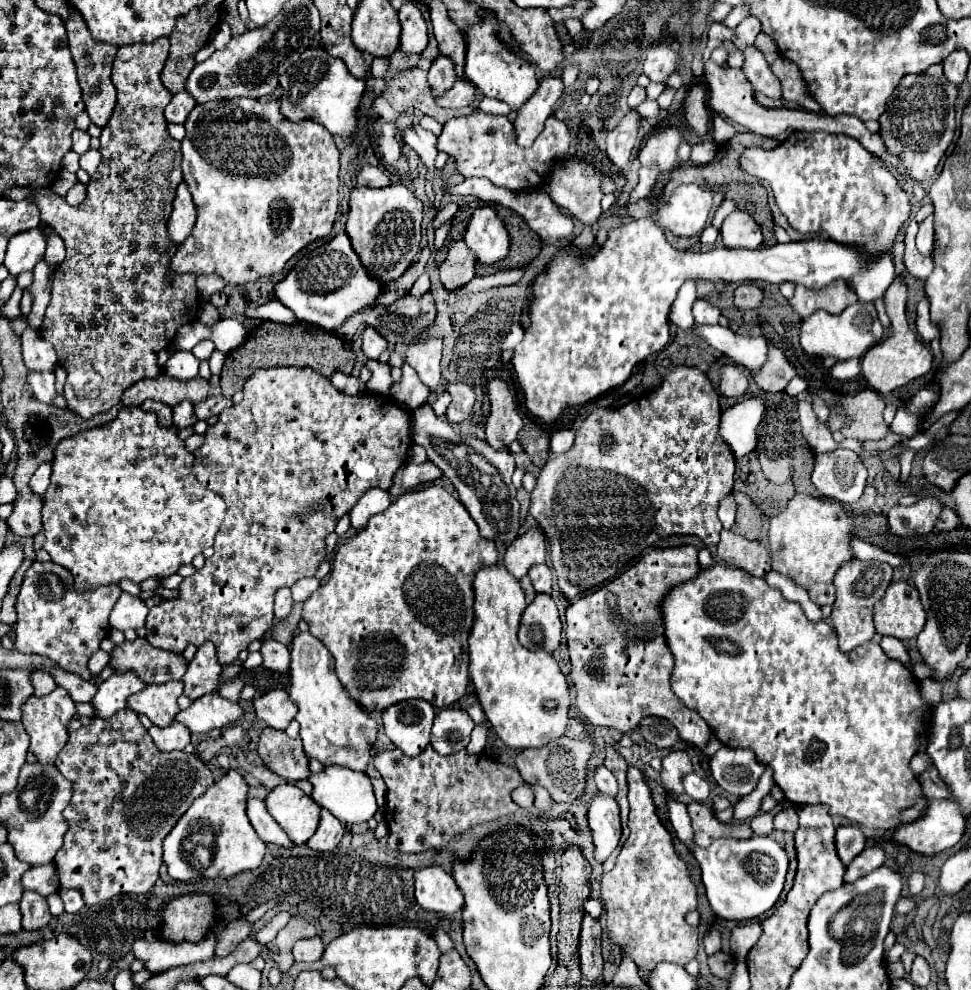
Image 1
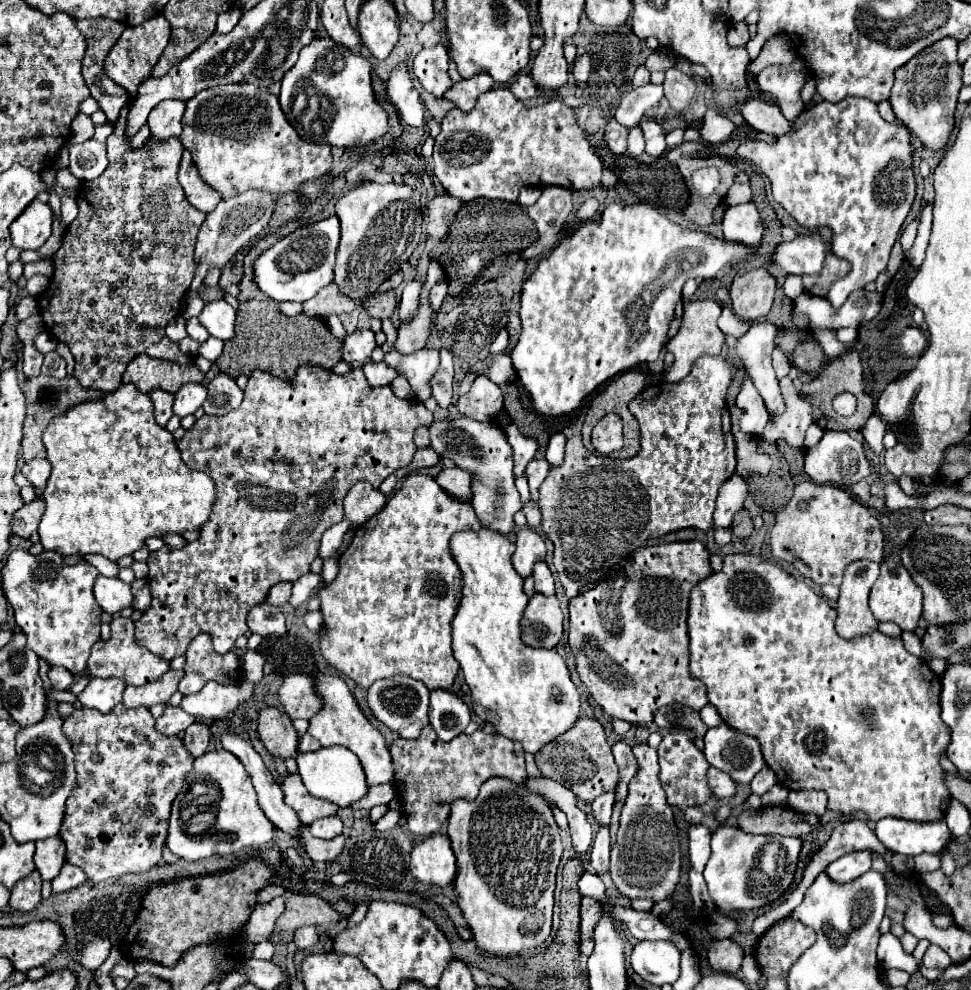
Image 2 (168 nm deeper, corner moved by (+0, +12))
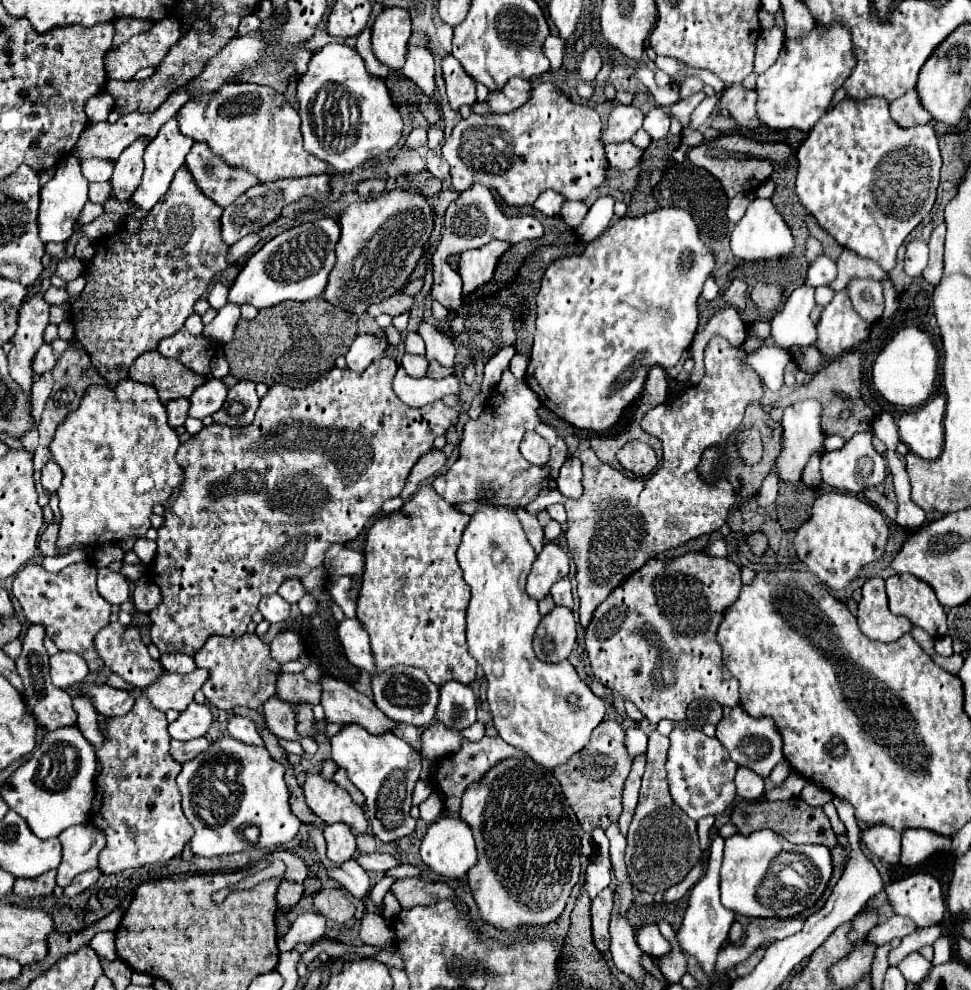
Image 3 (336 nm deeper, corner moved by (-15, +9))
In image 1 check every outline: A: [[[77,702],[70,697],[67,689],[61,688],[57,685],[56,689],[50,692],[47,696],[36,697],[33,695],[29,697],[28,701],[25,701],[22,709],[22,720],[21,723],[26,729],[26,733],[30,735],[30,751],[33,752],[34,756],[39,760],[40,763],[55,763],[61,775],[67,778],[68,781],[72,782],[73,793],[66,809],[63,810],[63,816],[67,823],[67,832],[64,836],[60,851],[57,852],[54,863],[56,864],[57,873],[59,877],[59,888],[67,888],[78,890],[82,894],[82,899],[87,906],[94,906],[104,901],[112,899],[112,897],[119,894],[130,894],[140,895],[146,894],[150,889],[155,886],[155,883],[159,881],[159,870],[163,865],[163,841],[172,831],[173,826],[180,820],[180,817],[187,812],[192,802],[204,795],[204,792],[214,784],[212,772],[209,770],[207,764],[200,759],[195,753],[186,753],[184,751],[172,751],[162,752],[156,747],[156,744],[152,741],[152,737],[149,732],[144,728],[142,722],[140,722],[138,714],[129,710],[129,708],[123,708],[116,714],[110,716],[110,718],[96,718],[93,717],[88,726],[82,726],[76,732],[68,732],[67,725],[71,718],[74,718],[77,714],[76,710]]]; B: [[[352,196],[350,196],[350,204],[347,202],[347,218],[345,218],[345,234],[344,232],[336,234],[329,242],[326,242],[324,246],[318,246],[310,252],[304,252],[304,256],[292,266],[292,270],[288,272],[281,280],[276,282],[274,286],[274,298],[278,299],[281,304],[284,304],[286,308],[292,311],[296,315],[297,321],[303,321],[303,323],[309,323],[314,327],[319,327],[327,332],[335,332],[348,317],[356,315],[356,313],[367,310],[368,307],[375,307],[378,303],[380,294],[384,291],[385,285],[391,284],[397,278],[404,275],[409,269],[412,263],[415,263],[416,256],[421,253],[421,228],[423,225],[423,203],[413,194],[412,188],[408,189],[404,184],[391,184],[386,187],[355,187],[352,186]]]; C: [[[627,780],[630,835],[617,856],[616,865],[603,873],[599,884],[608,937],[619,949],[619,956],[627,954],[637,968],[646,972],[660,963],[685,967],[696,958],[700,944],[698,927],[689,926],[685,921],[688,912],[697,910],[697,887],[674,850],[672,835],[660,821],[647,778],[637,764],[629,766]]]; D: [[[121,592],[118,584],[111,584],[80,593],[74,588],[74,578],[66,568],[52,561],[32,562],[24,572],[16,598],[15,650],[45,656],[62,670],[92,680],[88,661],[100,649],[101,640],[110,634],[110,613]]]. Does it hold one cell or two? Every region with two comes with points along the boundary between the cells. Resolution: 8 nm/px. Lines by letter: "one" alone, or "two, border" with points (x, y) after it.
A: two, border (69, 733), (66, 743), (55, 758), (55, 762)
B: two, border (346, 233), (351, 248), (359, 257), (363, 267), (384, 285)
C: one
D: one

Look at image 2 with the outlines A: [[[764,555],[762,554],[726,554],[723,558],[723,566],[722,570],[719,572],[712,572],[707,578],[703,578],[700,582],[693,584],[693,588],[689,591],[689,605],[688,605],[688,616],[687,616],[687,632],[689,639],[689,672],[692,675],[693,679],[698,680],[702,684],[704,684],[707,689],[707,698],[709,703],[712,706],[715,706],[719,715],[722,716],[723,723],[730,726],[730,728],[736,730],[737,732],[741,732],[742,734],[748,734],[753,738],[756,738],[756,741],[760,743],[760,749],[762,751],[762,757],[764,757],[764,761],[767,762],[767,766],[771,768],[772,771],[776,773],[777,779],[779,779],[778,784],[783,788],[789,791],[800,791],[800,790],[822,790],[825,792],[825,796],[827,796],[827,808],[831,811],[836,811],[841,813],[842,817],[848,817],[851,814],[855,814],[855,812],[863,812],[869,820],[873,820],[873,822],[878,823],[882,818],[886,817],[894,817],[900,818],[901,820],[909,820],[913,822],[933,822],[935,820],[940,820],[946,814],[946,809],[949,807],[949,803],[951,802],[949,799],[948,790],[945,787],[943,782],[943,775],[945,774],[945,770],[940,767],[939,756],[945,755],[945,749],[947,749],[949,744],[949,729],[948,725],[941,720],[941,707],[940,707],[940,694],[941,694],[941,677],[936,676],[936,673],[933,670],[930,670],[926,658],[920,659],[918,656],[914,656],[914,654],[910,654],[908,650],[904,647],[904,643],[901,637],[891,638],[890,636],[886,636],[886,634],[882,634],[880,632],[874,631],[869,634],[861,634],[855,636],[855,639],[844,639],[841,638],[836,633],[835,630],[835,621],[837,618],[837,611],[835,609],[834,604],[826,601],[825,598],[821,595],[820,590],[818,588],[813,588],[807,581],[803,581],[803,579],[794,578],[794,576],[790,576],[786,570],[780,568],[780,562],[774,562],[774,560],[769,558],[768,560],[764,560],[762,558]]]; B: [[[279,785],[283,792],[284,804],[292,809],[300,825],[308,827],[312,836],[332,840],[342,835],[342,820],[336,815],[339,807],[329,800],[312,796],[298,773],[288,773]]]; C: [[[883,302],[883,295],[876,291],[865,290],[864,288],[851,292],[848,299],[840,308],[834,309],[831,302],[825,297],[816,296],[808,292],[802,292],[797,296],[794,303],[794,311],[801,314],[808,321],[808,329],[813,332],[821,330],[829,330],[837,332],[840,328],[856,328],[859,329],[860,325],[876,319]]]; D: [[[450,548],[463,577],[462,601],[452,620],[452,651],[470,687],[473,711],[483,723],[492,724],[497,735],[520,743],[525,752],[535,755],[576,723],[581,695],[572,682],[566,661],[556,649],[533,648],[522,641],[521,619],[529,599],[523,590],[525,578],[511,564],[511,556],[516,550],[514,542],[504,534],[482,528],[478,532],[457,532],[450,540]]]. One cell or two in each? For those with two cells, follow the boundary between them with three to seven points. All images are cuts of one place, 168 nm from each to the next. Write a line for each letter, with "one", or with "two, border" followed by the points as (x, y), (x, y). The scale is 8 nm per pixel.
A: one
B: two, border (335, 814), (319, 817), (306, 826)
C: one
D: one

